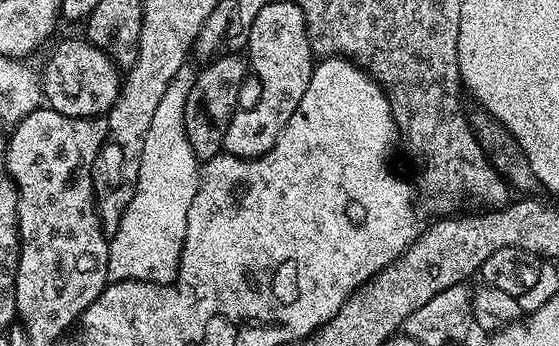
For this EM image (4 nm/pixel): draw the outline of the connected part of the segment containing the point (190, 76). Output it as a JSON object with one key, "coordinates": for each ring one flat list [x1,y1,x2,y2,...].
{"coordinates":[[185,64,173,75,173,83,169,83,153,115,153,123,149,123,135,193,107,247,107,276,112,282,151,281,157,285,157,279,153,278,159,275,178,278,181,272,179,261,183,258,187,216,201,180,201,162,185,131,185,103,196,75,196,70,191,68,190,64]]}

